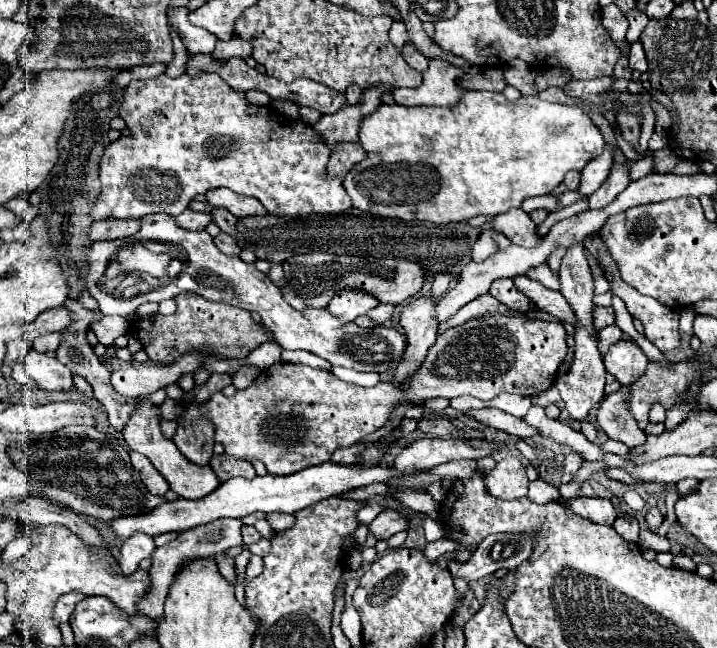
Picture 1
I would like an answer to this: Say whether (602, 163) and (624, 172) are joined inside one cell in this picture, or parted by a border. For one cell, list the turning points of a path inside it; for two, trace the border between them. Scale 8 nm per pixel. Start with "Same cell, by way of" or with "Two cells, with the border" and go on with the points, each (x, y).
Two cells, with the border (588, 198), (606, 181), (613, 163)

